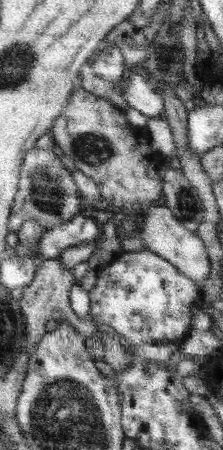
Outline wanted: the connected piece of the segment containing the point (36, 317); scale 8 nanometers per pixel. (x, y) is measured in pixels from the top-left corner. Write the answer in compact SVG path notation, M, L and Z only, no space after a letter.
M51 258L51 260L41 262L41 266L37 268L37 272L33 276L33 282L27 284L27 288L23 290L23 296L19 300L29 346L35 346L47 334L45 326L47 326L49 320L57 320L57 324L69 324L77 332L77 336L83 338L85 342L91 342L91 340L97 338L99 328L89 324L87 320L79 320L69 308L69 290L73 286L75 286L75 278L73 278L71 268L67 268L59 258Z

